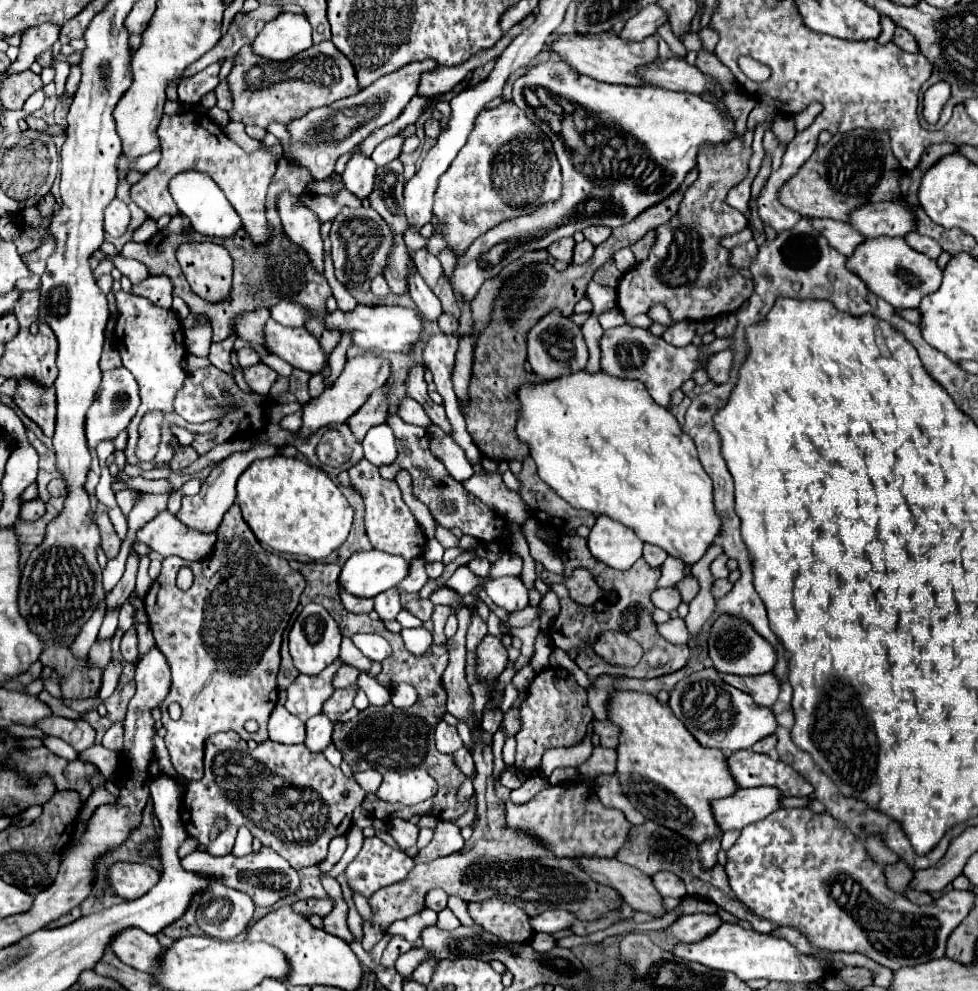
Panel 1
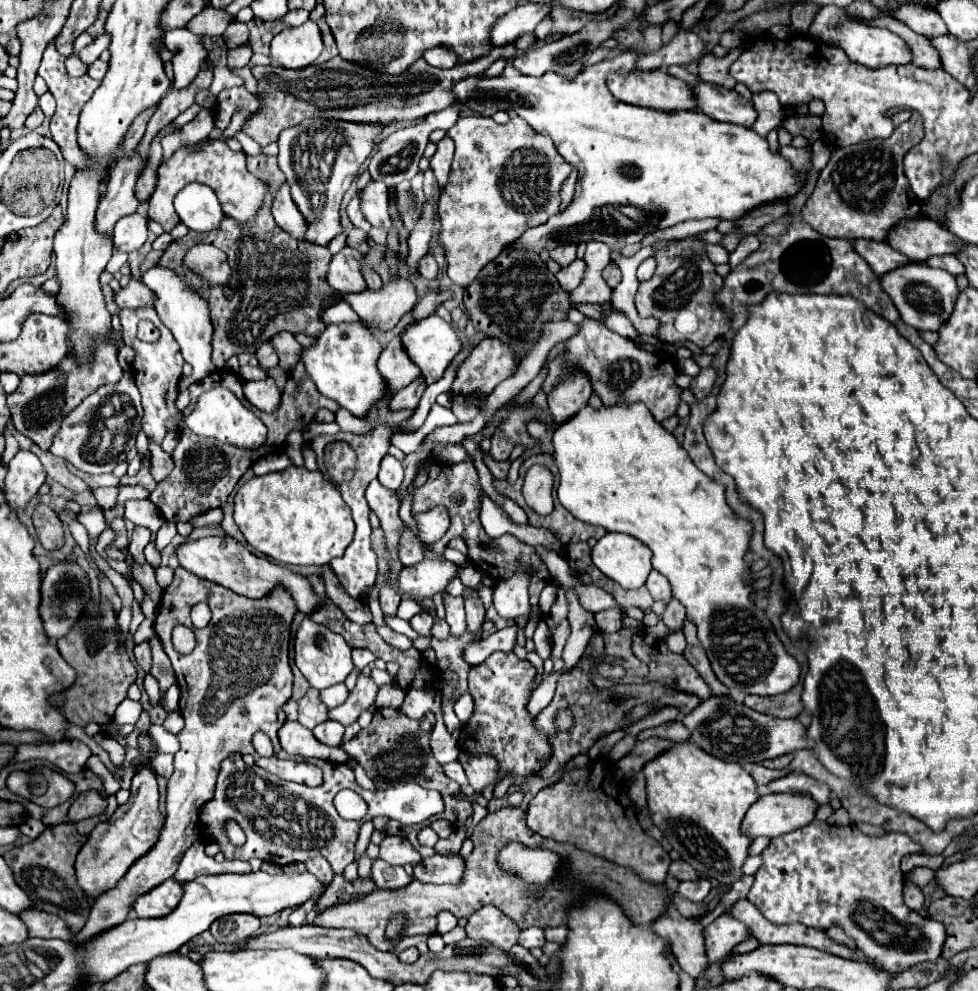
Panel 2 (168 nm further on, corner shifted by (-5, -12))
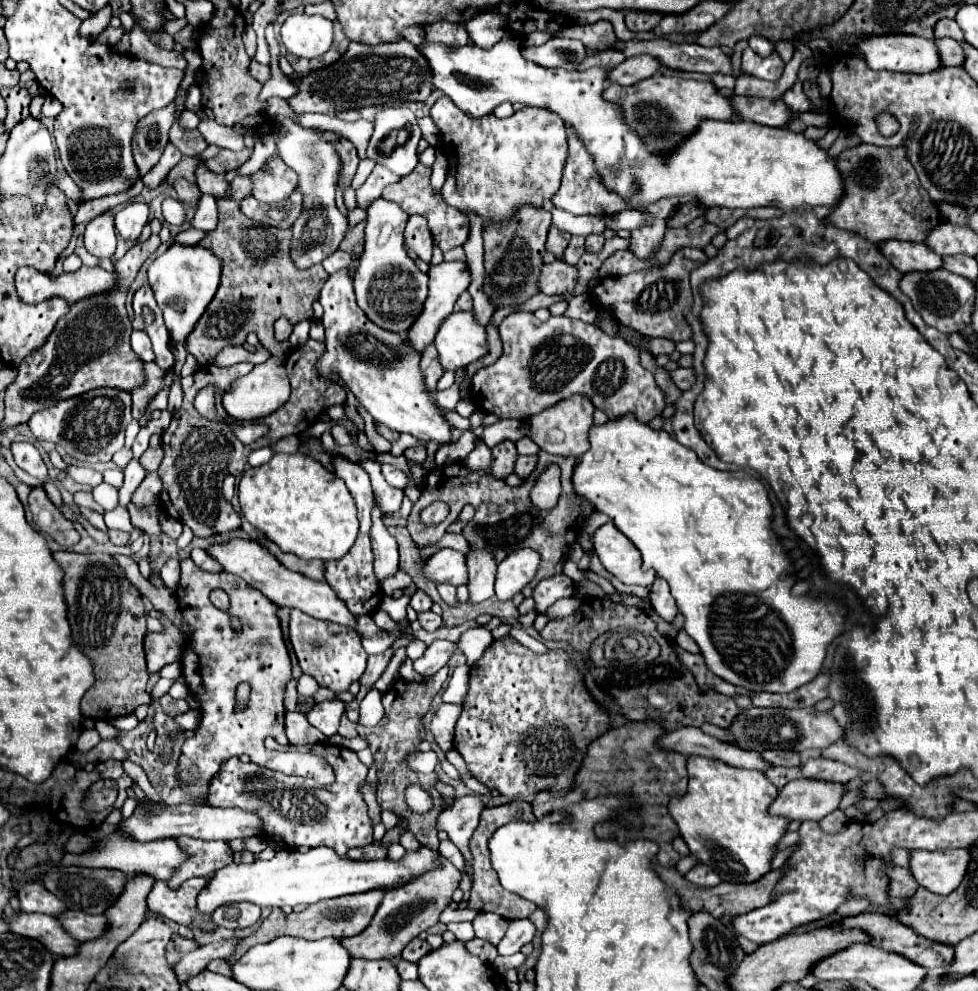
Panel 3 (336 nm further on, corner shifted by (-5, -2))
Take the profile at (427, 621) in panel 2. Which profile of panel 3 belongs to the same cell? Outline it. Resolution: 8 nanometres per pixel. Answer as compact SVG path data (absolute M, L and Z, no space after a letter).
M416 590L416 594L414 594L412 600L410 600L410 606L412 606L416 612L426 612L426 610L432 608L432 600L430 600L430 596L428 596L426 592Z

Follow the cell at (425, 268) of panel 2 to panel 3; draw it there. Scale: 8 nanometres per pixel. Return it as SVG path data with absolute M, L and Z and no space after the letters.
M410 216L408 218L406 230L404 230L404 240L406 240L406 246L410 250L414 250L420 260L430 262L434 244L432 244L432 234L430 234L426 220L422 216Z

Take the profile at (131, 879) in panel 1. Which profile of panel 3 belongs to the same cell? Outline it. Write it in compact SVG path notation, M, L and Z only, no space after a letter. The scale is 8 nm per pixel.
M190 878L174 892L166 886L166 882L154 882L152 892L148 894L148 908L158 916L188 928L214 932L218 926L212 922L212 916L208 914L208 918L200 918L200 914L196 914L196 898L206 884L208 878Z

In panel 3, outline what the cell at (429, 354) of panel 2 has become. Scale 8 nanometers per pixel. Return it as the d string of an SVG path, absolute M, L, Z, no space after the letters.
M452 312L434 340L444 370L466 368L488 354L486 328L476 322L474 312Z

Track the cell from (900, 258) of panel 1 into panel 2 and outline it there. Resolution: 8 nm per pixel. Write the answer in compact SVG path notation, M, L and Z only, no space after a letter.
M908 264L908 268L900 268L900 272L890 272L888 276L880 276L880 286L892 302L896 304L896 310L900 312L900 320L916 330L932 330L936 332L938 326L950 316L958 286L952 274L942 272L940 268L930 268L926 264Z

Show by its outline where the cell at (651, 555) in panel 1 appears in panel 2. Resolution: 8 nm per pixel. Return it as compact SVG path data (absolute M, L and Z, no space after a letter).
M652 570L648 580L646 580L646 588L650 590L650 594L654 596L654 600L664 600L664 602L670 602L672 600L672 592L670 592L670 584L668 584L668 578L662 576L660 572Z

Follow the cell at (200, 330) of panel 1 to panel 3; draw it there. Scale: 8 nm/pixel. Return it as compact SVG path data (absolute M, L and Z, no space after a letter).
M178 242L148 266L150 288L164 314L166 328L174 340L184 342L184 338L190 334L194 324L204 314L220 284L220 270L222 262L220 258L216 258L216 254L202 246L186 246Z

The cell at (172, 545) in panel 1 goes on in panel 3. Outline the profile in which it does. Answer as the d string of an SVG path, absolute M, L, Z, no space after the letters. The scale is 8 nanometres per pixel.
M232 540L230 544L212 546L208 550L208 554L212 558L216 558L224 566L226 572L246 580L252 588L260 590L276 606L298 608L304 614L310 614L314 618L336 622L336 624L342 624L346 628L356 628L356 616L348 610L346 602L336 596L336 592L332 590L332 586L328 586L328 582L312 580L312 578L308 578L308 576L304 576L300 572L292 572L292 570L284 568L268 550L264 550L254 540Z

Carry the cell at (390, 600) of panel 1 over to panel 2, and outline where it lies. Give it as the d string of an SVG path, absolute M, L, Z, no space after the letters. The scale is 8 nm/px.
M378 560L378 578L376 578L376 584L380 586L380 608L384 612L384 618L392 618L396 616L396 610L398 610L398 604L400 604L400 594L390 588L386 582L384 582L384 574L388 572L388 562L384 560Z

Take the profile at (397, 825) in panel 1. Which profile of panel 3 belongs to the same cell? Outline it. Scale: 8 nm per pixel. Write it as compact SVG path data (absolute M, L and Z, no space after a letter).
M462 796L456 798L454 806L444 810L438 818L438 830L444 830L452 842L458 842L458 848L466 860L466 864L472 864L470 854L470 836L476 830L480 822L480 812L486 808L486 804L476 796Z

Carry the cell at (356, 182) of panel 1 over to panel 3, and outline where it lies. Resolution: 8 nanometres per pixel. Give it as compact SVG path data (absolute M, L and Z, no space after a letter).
M378 198L368 208L366 218L366 236L364 236L364 254L358 260L354 272L354 292L356 302L362 312L380 328L390 332L404 332L420 314L428 296L428 276L418 270L418 266L408 258L404 248L404 226L408 214L400 210L394 202Z

